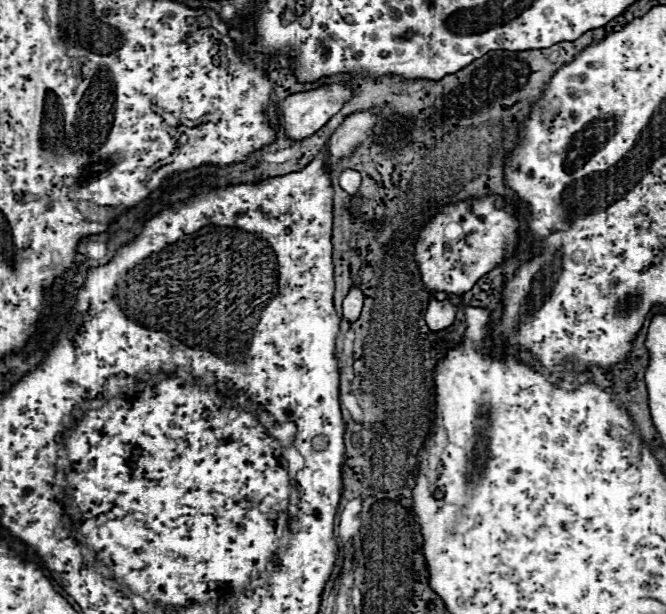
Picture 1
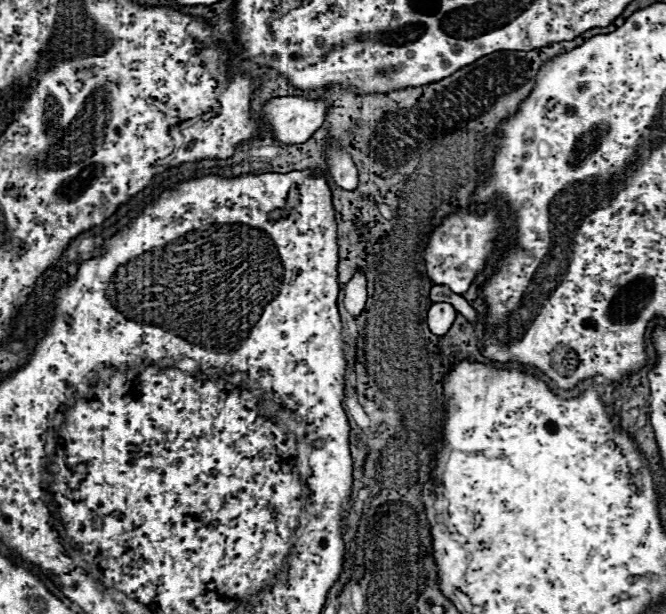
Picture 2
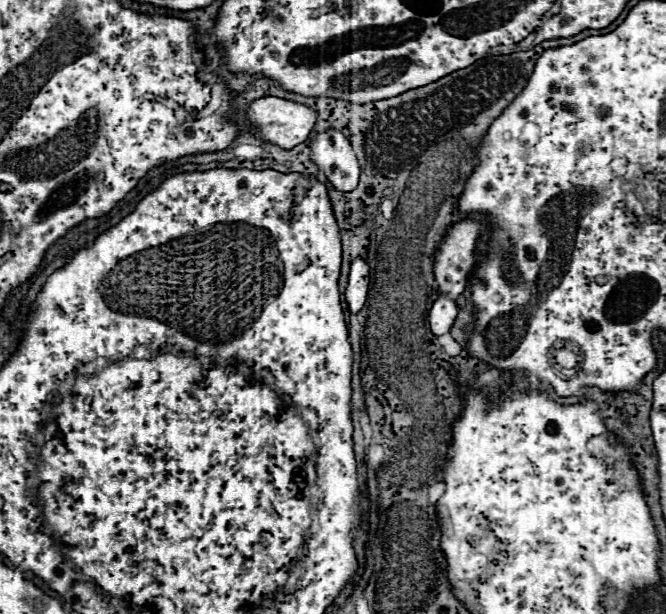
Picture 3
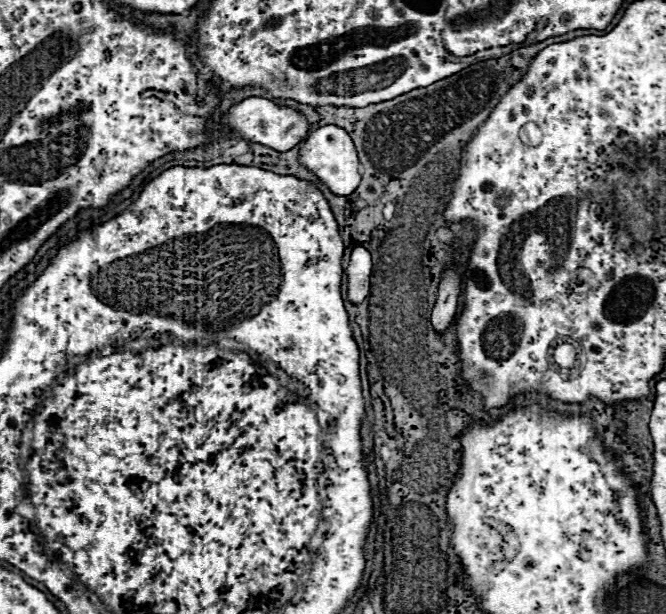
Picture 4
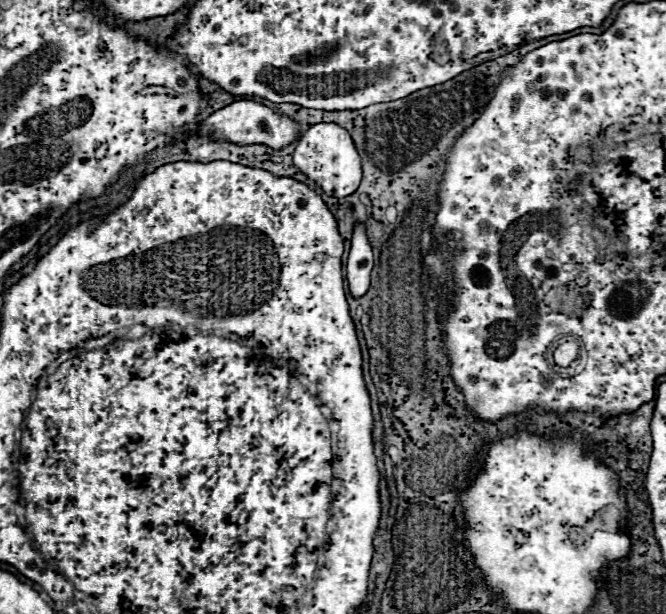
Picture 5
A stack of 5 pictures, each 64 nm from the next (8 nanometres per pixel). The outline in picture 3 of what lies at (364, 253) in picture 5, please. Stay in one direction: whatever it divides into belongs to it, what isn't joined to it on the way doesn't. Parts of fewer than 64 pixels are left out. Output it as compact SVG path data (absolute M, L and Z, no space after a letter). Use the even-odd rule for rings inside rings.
M357 257L350 270L350 280L344 292L346 304L352 314L362 310L369 290L369 265L362 257Z

